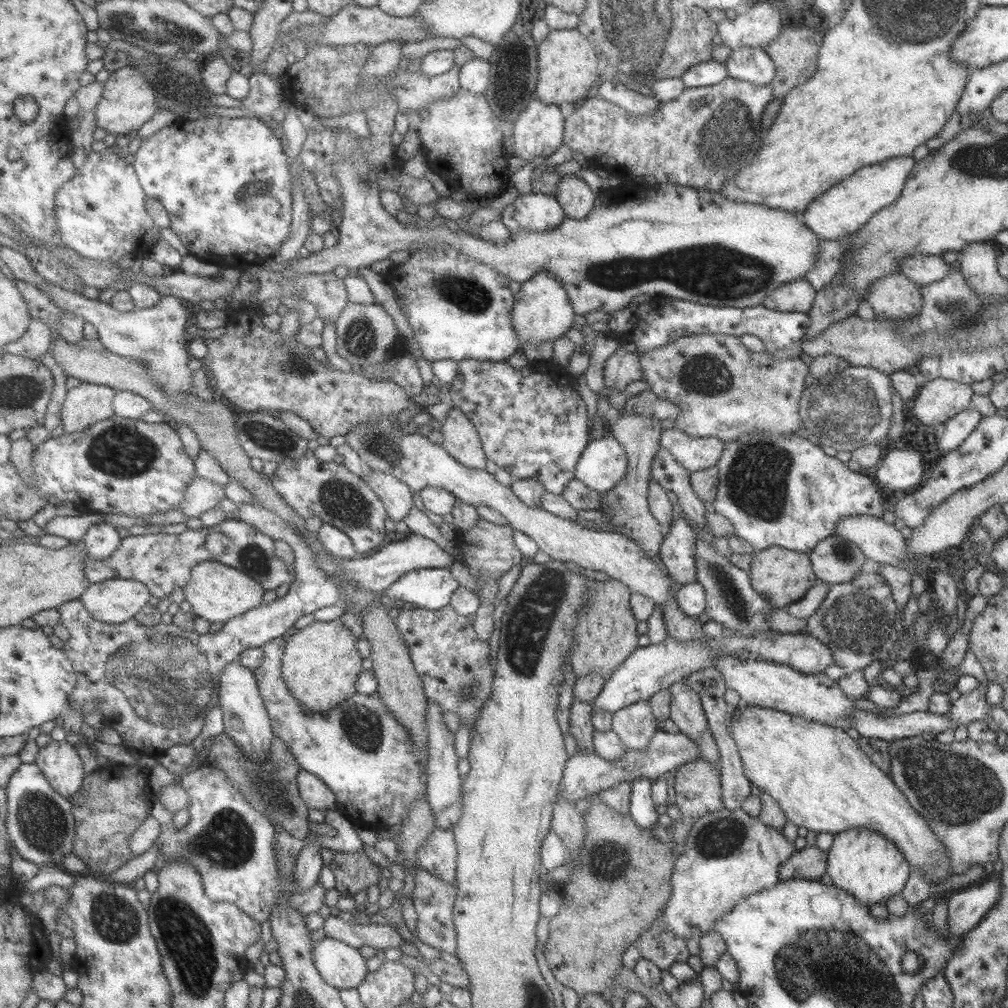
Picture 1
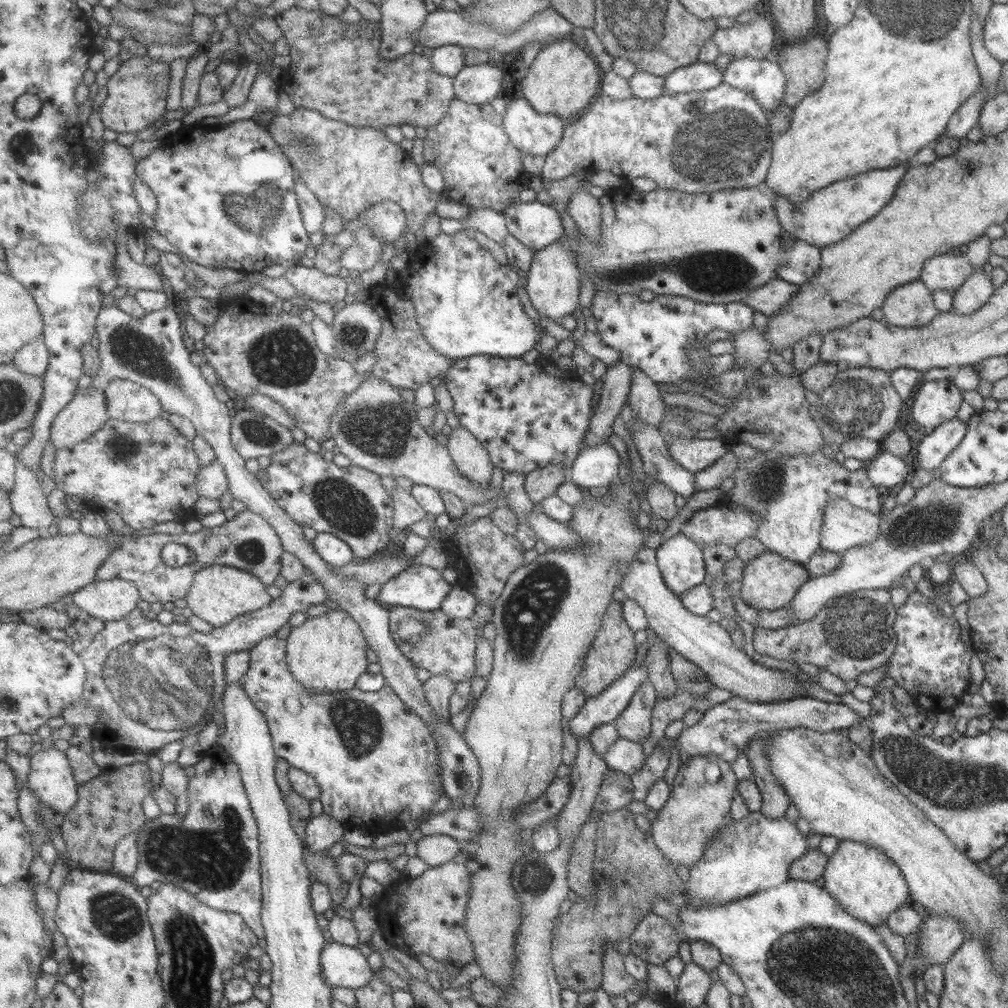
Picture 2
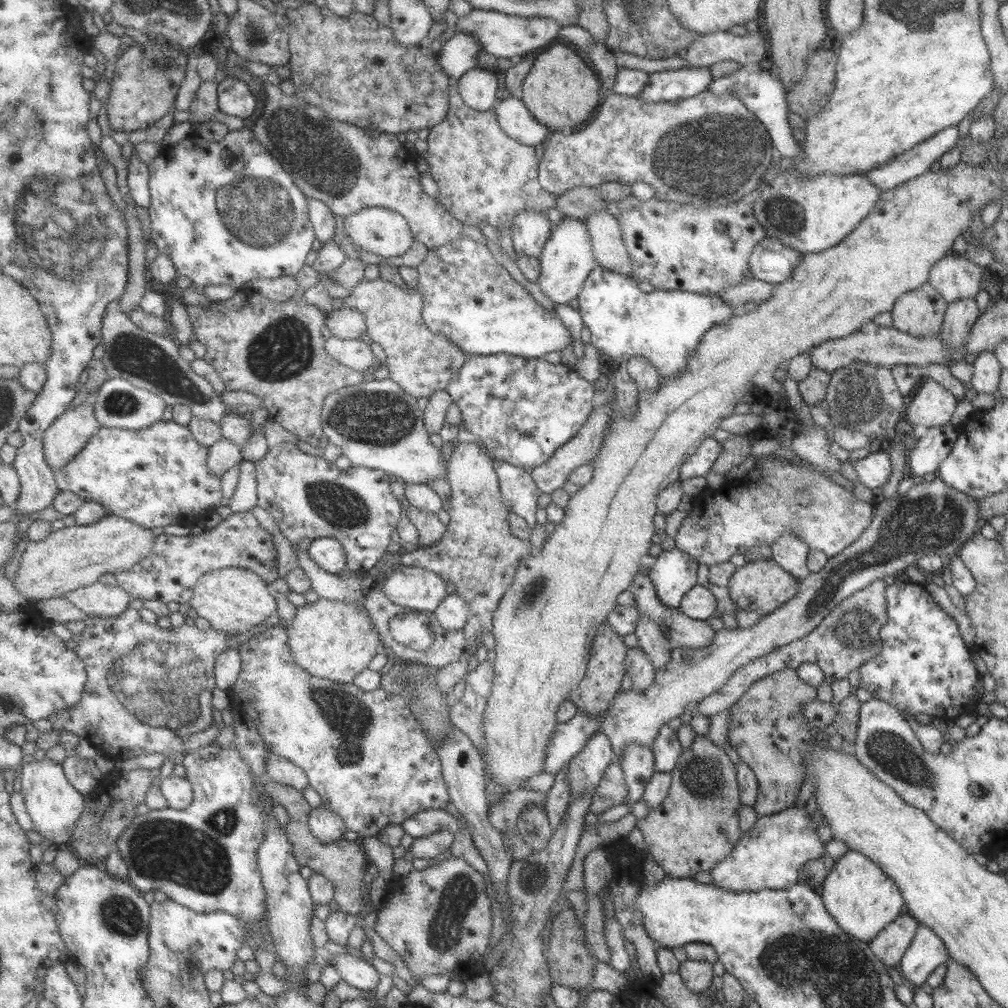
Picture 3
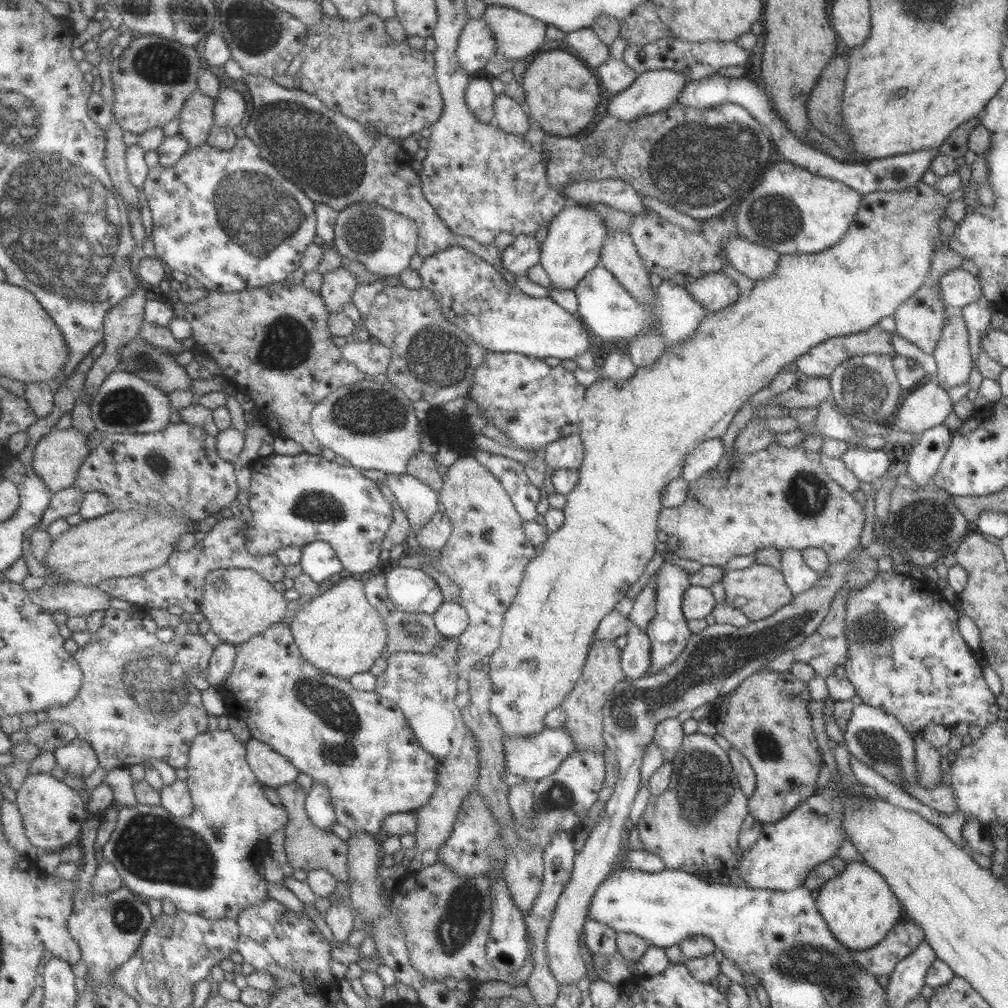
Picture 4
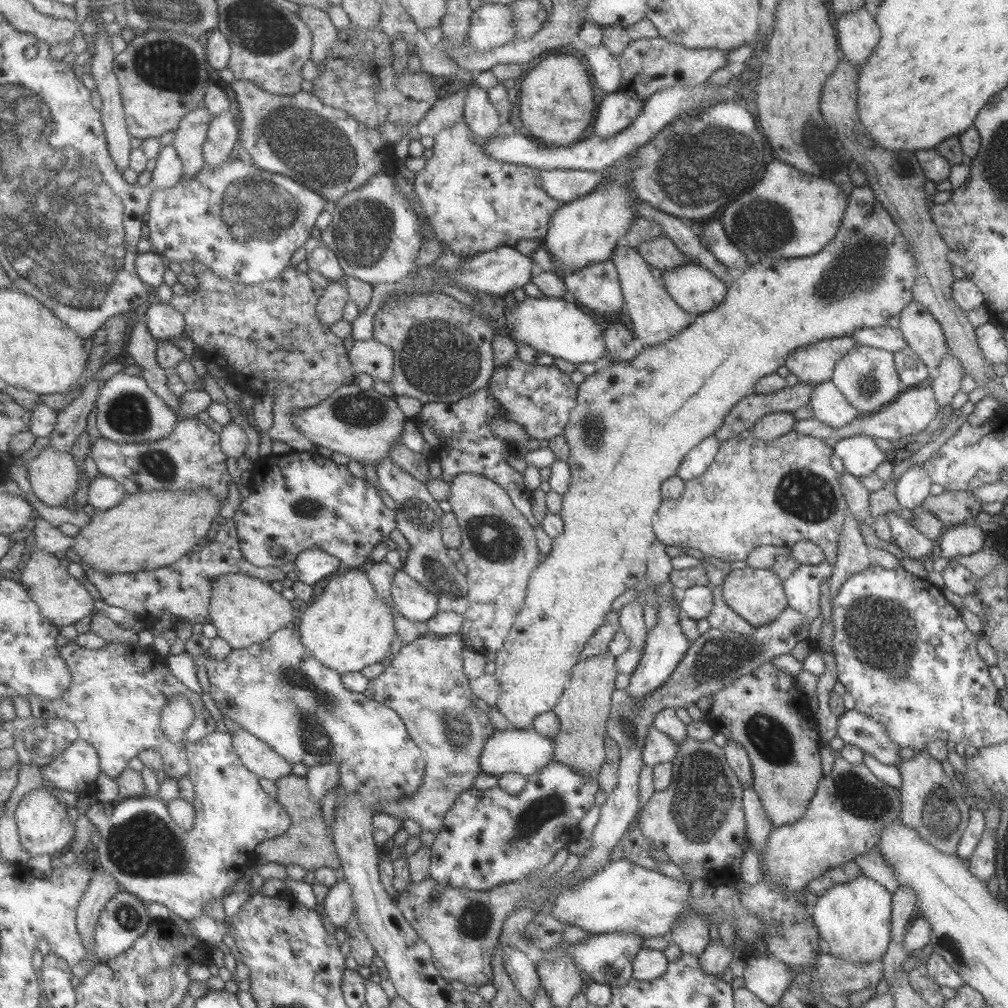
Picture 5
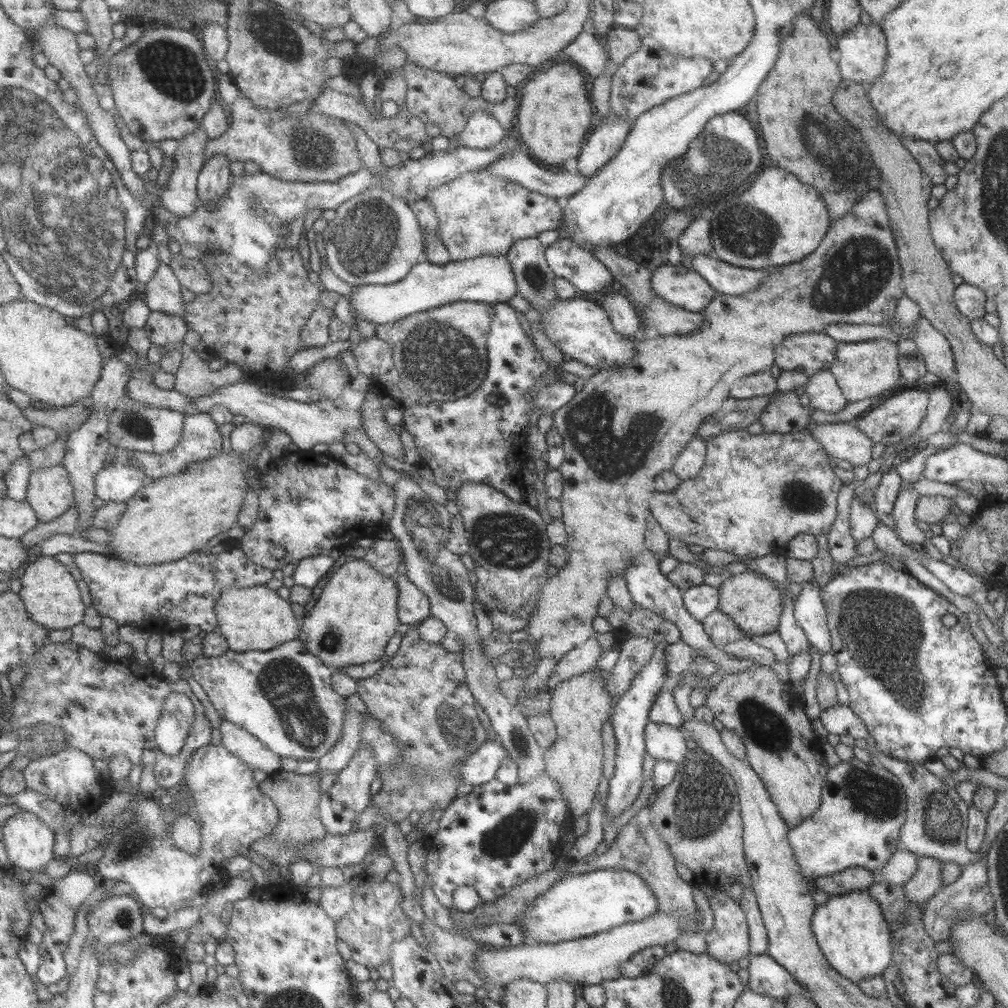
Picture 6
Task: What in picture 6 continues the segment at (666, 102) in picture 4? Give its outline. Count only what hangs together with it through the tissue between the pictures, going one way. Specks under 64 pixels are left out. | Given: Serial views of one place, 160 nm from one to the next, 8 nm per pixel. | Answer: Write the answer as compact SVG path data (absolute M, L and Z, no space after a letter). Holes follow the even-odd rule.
M610 114L605 120L599 120L599 125L593 130L587 142L583 143L577 159L577 173L585 179L599 171L611 157L615 156L627 134L631 124Z

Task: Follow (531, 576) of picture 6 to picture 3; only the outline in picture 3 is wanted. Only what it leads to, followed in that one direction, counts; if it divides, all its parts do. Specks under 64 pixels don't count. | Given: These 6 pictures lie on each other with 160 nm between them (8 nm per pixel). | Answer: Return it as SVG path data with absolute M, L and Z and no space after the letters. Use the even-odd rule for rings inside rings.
M460 443L452 449L452 453L447 462L446 481L450 486L450 498L444 501L443 508L449 516L446 533L439 539L435 545L421 547L405 552L401 552L400 564L405 566L419 567L429 569L437 574L441 580L451 582L454 586L454 593L466 601L469 607L469 618L462 627L463 637L465 637L465 648L463 654L457 662L446 664L441 667L435 676L435 686L439 690L439 694L449 695L455 684L459 680L464 679L465 671L467 671L467 659L471 654L467 651L473 647L479 647L480 641L477 639L481 633L489 633L491 631L492 615L499 605L499 599L503 596L506 588L512 583L514 572L519 566L520 560L527 557L534 549L529 541L522 541L510 533L507 505L504 504L500 496L498 478L492 467L492 458L479 449L479 445L475 443Z

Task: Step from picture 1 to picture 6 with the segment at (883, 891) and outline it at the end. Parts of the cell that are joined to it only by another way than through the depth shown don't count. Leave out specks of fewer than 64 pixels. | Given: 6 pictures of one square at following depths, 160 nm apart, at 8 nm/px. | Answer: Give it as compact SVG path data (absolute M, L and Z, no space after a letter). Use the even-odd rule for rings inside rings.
M867 890L829 896L827 901L814 908L813 918L811 919L813 936L829 966L853 984L858 984L858 982L872 976L881 975L891 960L893 942L890 932L877 901L872 898L869 897Z

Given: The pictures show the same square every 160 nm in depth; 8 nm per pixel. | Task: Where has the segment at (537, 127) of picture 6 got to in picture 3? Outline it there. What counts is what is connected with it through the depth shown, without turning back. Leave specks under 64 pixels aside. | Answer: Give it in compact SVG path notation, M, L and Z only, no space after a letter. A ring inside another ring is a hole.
M561 44L552 45L542 53L537 54L533 66L527 72L527 76L523 78L521 87L521 102L539 124L543 124L553 132L562 131L565 133L582 126L591 118L601 101L601 82L594 69L591 70L587 67L587 64L573 50Z

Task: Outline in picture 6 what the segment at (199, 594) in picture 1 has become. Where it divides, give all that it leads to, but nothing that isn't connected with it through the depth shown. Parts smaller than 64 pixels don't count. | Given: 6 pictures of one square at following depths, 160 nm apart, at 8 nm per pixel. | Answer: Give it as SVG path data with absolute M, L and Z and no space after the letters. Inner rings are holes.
M266 585L251 588L225 588L217 602L219 630L227 638L234 652L271 651L285 642L299 639L301 620L297 620L293 606L273 588Z

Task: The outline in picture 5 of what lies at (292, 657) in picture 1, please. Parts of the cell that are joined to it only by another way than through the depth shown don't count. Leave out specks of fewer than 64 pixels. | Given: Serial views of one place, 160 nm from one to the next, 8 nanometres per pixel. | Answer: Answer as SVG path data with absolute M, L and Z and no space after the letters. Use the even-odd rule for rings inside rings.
M345 568L337 573L337 576L329 581L321 597L308 604L301 618L299 629L305 648L324 666L337 670L342 676L349 672L361 672L363 668L375 662L383 662L383 658L386 658L385 652L389 650L389 644L395 638L395 617L392 609L377 596L375 585L365 568Z

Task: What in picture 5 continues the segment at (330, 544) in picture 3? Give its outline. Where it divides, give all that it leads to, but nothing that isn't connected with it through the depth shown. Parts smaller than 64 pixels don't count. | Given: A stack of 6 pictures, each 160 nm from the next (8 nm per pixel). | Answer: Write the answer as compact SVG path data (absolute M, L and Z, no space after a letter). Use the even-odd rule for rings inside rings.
M310 548L302 552L294 562L294 566L298 580L311 585L321 582L333 571L340 573L345 569L345 564L340 558L319 548Z

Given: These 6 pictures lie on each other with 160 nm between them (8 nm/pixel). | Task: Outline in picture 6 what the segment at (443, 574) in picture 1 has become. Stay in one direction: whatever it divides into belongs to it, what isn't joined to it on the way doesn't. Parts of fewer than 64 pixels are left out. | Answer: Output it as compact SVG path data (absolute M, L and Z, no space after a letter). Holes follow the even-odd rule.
M405 575L396 577L399 589L400 622L404 628L414 627L431 616L431 602L421 589Z

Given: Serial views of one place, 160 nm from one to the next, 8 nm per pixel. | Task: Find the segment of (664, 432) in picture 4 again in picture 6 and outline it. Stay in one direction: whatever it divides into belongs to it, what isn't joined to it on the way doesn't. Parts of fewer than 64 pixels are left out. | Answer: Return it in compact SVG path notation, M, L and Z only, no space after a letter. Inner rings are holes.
M871 189L861 195L861 199L853 205L853 209L847 212L847 215L833 221L820 240L820 243L817 245L817 248L805 256L805 258L785 266L771 267L766 271L769 272L769 275L765 277L765 281L763 281L756 290L746 292L740 296L716 293L702 310L702 325L693 334L686 334L685 336L657 335L646 338L645 340L636 341L635 358L632 362L622 364L622 366L615 370L599 370L594 373L589 379L578 385L575 396L573 396L570 402L562 406L562 408L559 408L553 415L552 427L561 435L561 447L564 450L562 463L556 469L561 473L562 493L558 498L562 510L561 521L564 524L564 529L568 536L562 547L567 551L568 556L565 566L559 568L556 575L549 577L545 581L545 584L542 584L540 590L541 594L537 602L535 602L536 607L533 609L532 614L527 616L527 634L529 634L530 643L532 643L535 648L535 653L537 653L537 660L535 671L531 674L529 673L527 678L521 680L523 686L517 696L521 694L521 696L534 697L537 696L537 692L551 694L552 690L549 690L549 687L547 687L547 682L549 682L549 676L553 676L556 663L561 660L561 658L564 658L569 650L573 650L573 648L583 644L585 640L594 636L593 620L595 616L597 616L599 600L606 595L606 584L608 583L609 577L613 575L622 576L622 572L630 563L630 560L644 548L644 520L651 515L648 507L648 498L652 495L656 474L661 471L671 470L677 453L680 453L680 450L684 448L689 439L696 436L695 431L697 425L701 422L705 422L705 416L715 414L717 410L719 410L722 400L728 396L729 384L741 377L749 376L756 372L768 371L770 366L774 365L774 350L784 336L808 332L822 332L822 328L829 323L881 325L885 323L888 318L893 317L895 304L897 304L897 300L904 294L904 290L902 289L901 265L899 265L897 258L896 242L894 241L891 227L889 226L887 212L885 212L885 201L883 200L883 196L877 192L877 189Z

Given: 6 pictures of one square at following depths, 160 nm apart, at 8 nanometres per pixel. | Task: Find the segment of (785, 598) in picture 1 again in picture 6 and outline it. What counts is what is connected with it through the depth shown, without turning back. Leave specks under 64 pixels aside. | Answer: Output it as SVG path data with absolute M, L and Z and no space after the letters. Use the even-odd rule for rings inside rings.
M751 570L736 575L729 575L718 587L719 600L717 609L721 610L725 616L747 637L761 636L773 633L779 626L779 617L782 612L782 600L779 597L779 589L773 583L760 577L758 573Z

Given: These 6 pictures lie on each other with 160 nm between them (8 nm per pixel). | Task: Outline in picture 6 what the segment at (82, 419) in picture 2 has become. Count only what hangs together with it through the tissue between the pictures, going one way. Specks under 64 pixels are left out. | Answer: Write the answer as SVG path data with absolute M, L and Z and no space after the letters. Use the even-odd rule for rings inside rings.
M63 464L33 471L30 477L27 500L36 509L38 519L41 523L51 522L59 518L76 504L75 485L71 481L68 469Z

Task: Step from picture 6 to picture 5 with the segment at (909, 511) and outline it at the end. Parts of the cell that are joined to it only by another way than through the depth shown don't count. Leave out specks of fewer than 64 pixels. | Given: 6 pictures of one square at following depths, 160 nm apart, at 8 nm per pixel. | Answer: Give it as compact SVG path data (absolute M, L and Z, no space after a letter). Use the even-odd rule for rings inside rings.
M922 463L911 465L896 480L893 489L899 508L903 507L906 509L920 506L924 498L934 490L930 478L922 467Z

